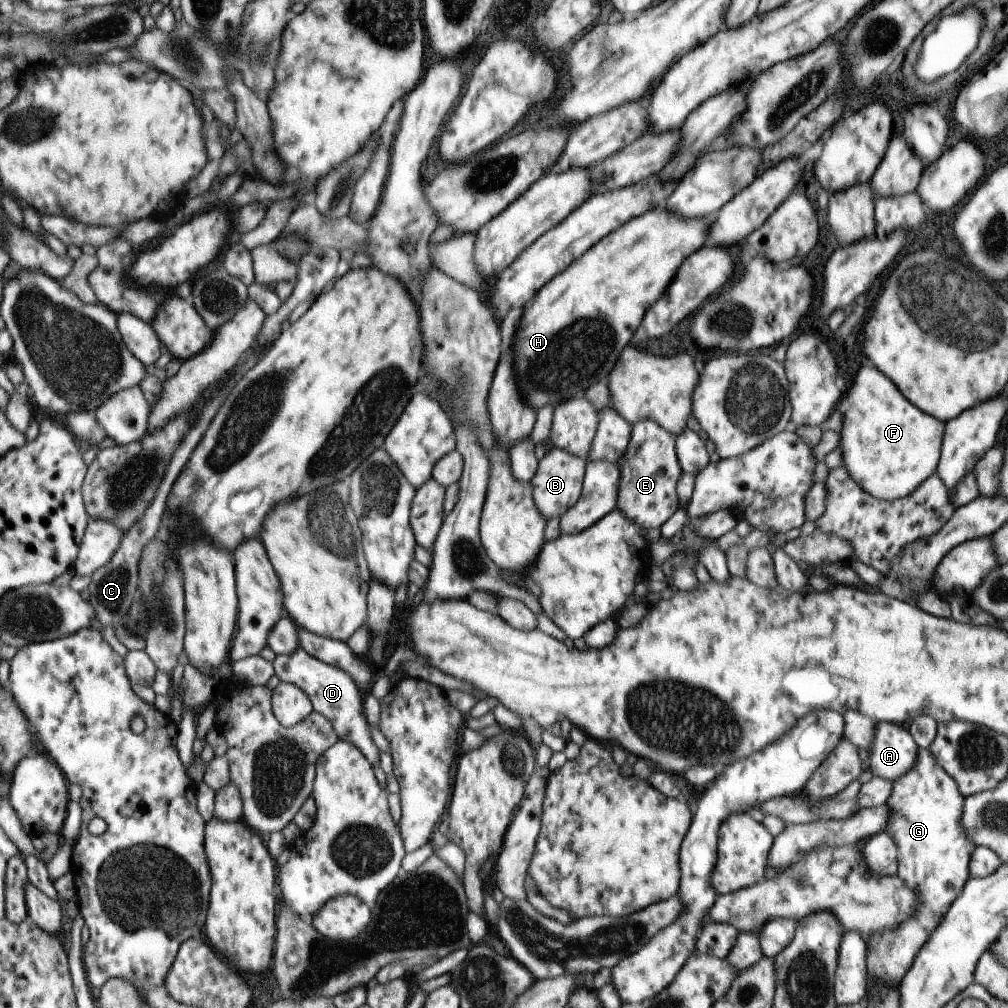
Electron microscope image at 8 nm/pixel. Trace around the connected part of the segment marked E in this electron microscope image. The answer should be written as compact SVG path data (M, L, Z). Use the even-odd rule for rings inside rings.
M649 420L631 426L626 452L617 461L619 483L615 509L645 530L660 528L679 508L676 483L682 474L674 450L674 436Z

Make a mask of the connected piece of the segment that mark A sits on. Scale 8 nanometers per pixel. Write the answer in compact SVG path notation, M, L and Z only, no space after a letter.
M879 722L874 724L873 739L863 755L871 777L893 783L914 764L917 746L906 725Z

